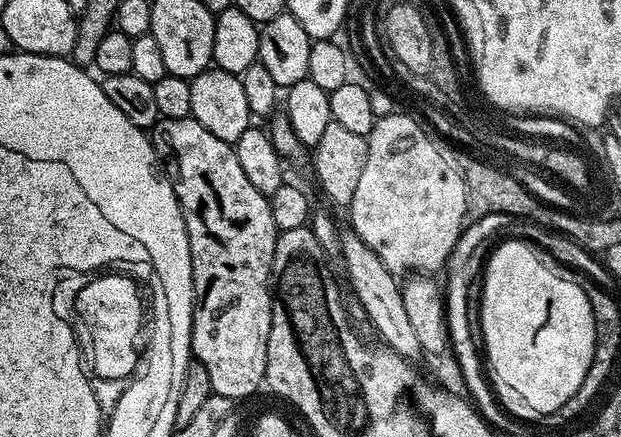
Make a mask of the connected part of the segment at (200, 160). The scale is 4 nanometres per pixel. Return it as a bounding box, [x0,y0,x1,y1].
[150,118,277,401]

